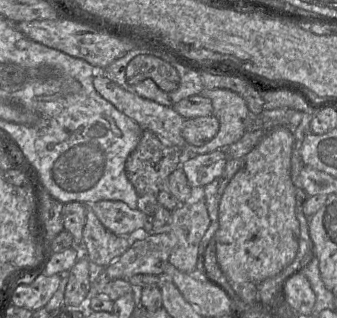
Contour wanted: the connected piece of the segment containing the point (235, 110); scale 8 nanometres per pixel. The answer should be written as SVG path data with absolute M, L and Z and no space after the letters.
M204 88L200 95L211 100L213 115L219 120L219 130L204 145L189 146L190 158L225 148L237 142L245 133L253 116L244 98L232 90Z

